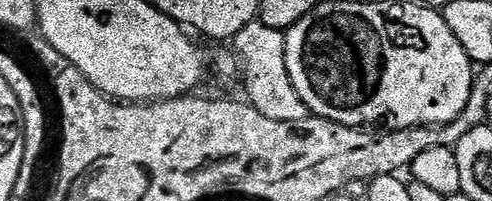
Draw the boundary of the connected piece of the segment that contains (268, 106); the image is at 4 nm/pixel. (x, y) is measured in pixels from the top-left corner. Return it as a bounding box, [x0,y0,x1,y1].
[232,20,310,123]

